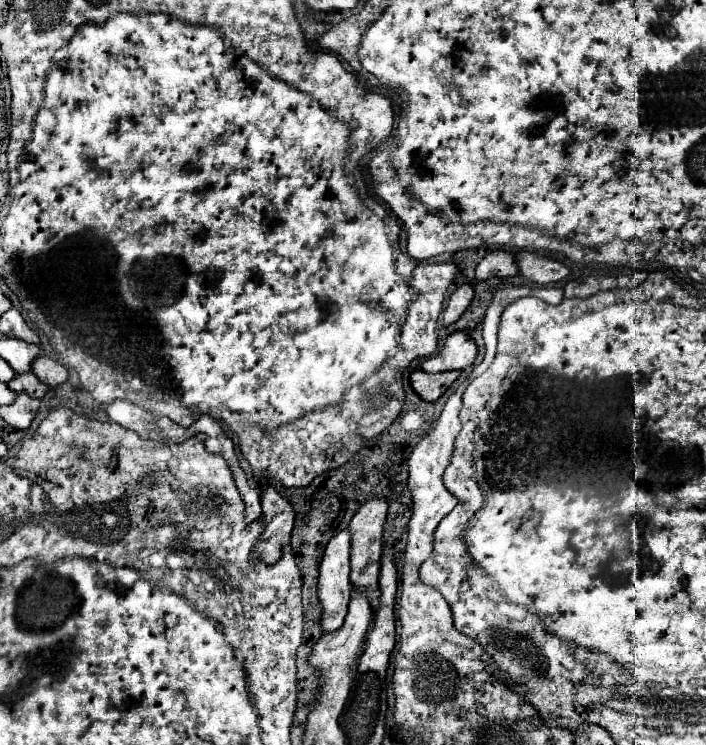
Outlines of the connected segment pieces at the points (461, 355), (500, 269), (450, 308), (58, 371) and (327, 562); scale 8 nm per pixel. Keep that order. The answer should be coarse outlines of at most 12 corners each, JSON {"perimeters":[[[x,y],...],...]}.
{"perimeters":[[[464,330],[452,332],[444,348],[420,368],[464,370],[476,360],[476,342]],[[494,250],[476,268],[476,280],[516,276],[512,252]],[[472,284],[450,296],[442,314],[444,326],[456,322],[474,298]],[[48,356],[32,364],[32,372],[52,388],[68,380],[68,370]],[[338,532],[320,562],[320,626],[344,624],[352,594],[350,534]]]}

